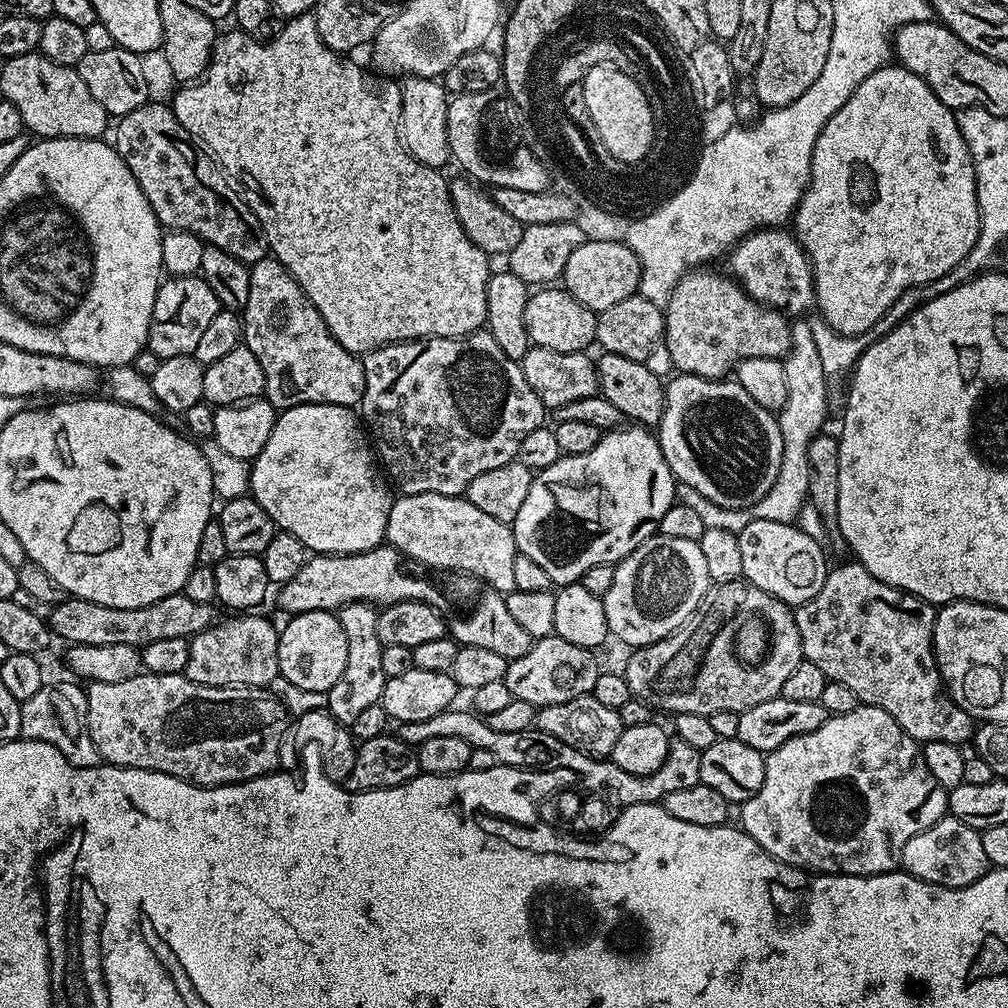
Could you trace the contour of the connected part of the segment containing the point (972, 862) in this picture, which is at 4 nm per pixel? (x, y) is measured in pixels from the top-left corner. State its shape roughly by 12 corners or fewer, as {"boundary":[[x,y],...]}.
{"boundary":[[950,814],[906,842],[900,868],[970,886],[990,871],[980,832]]}

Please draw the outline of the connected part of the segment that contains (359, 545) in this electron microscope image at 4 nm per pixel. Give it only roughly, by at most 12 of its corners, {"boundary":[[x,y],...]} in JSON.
{"boundary":[[351,407],[277,415],[250,495],[309,553],[386,540],[394,492]]}

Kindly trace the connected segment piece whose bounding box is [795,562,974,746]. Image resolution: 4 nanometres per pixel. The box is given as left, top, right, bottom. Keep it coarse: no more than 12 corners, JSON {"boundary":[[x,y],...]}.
{"boundary":[[835,565],[795,609],[804,659],[915,740],[974,721],[936,664],[937,609]]}

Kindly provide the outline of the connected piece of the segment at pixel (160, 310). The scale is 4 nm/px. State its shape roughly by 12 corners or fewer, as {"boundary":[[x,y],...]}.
{"boundary":[[197,274],[165,279],[147,351],[193,355],[221,310]]}

